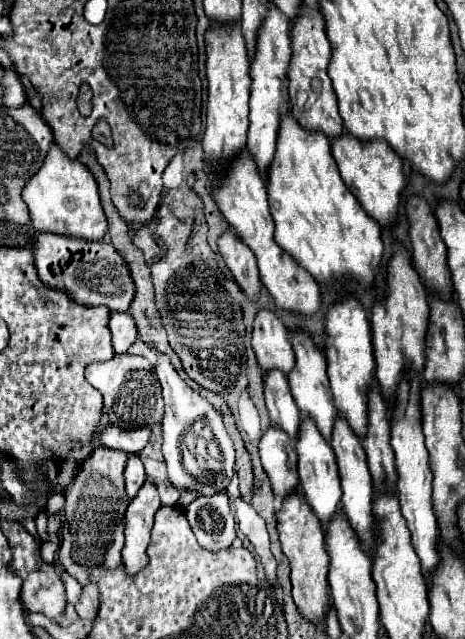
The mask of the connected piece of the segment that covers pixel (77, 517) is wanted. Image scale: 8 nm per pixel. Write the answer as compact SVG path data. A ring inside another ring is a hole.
M94 448L92 456L80 466L74 482L66 488L62 546L58 560L68 574L80 582L90 582L90 570L104 562L108 546L114 542L114 528L126 514L130 498L124 490L124 466L128 454L108 448Z

